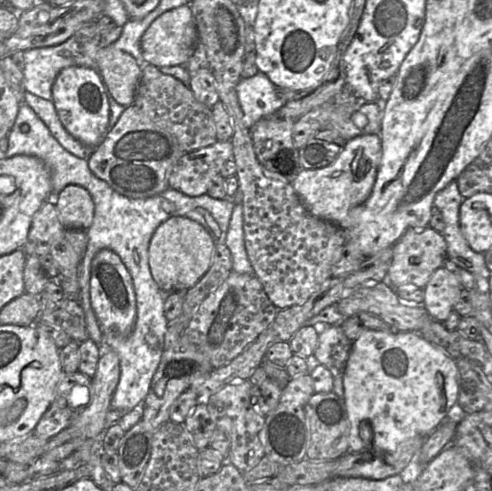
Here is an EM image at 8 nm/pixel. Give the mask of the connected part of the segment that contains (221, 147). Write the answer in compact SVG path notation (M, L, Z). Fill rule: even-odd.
M230 140L187 152L175 164L168 180L169 188L190 197L206 194L223 165L232 158Z

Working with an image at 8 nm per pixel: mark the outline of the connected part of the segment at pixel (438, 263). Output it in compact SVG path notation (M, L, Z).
M431 226L422 229L409 229L393 245L392 262L384 282L394 288L400 286L416 286L424 288L433 272L446 265L447 244L442 233Z

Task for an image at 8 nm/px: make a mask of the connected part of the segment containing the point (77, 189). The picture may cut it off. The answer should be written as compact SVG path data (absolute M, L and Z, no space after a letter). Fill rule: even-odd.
M68 185L53 200L60 220L66 228L86 231L91 226L95 205L85 188L79 185Z

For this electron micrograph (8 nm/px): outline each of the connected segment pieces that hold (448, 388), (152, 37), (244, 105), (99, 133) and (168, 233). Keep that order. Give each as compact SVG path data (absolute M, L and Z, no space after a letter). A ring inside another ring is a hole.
M364 330L358 338L353 341L342 377L344 387L343 399L348 417L348 446L349 451L351 452L360 452L366 449L372 449L376 452L394 452L400 443L410 438L416 436L428 437L440 424L443 423L449 410L457 403L459 394L458 369L455 360L447 353L425 340L419 333L411 331ZM363 421L368 421L371 425L371 443L364 442L359 435L359 426Z
M189 4L170 9L158 16L141 38L141 51L146 63L156 67L185 65L198 43L198 31Z
M262 72L241 78L237 95L247 128L251 129L262 118L273 116L286 104L286 100L277 96L275 88L269 77Z
M70 66L61 70L52 86L52 102L69 134L90 149L102 143L110 130L110 107L106 85L97 69Z
M173 216L155 230L149 245L149 266L153 279L164 293L186 291L208 271L215 242L198 222L184 216Z

